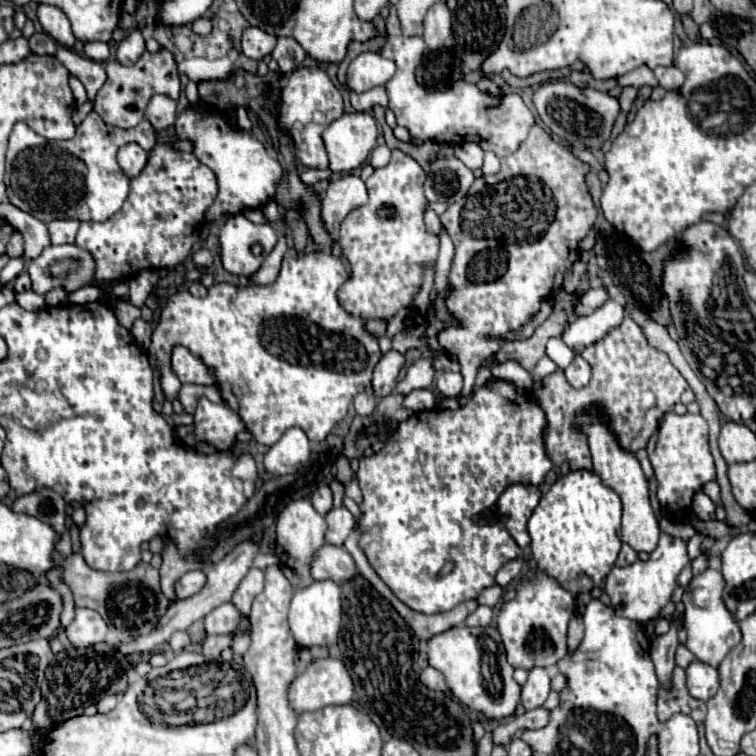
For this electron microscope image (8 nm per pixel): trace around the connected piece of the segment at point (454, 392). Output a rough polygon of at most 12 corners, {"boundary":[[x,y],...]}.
{"boundary":[[442,371],[436,389],[446,399],[458,399],[462,375]]}

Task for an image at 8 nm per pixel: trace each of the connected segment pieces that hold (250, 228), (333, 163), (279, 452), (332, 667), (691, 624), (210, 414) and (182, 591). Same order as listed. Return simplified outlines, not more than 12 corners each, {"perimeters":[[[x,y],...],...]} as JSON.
{"perimeters":[[[242,213],[220,229],[222,265],[254,275],[276,245],[276,229]],[[348,113],[322,133],[330,171],[360,167],[376,147],[370,113]],[[292,427],[264,455],[272,477],[292,475],[310,457],[308,437]],[[336,657],[292,681],[296,713],[348,705],[352,677]],[[720,571],[684,587],[686,647],[718,667],[740,643]],[[204,395],[194,413],[194,433],[220,451],[230,451],[244,429],[230,407]],[[188,571],[176,583],[180,599],[196,595],[206,585],[204,571]]]}

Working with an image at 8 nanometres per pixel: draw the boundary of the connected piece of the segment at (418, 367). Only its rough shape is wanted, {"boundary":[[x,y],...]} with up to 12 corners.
{"boundary":[[418,359],[398,381],[398,393],[434,383],[432,359]]}

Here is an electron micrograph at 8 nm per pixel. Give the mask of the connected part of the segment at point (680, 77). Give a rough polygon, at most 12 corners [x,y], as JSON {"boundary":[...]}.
{"boundary":[[674,65],[656,67],[660,87],[678,89],[686,75]]}

